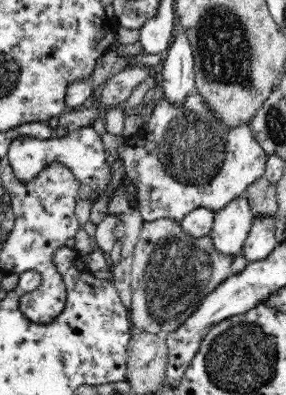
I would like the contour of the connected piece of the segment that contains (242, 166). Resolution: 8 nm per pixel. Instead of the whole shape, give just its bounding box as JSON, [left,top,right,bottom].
[105,90,267,222]

